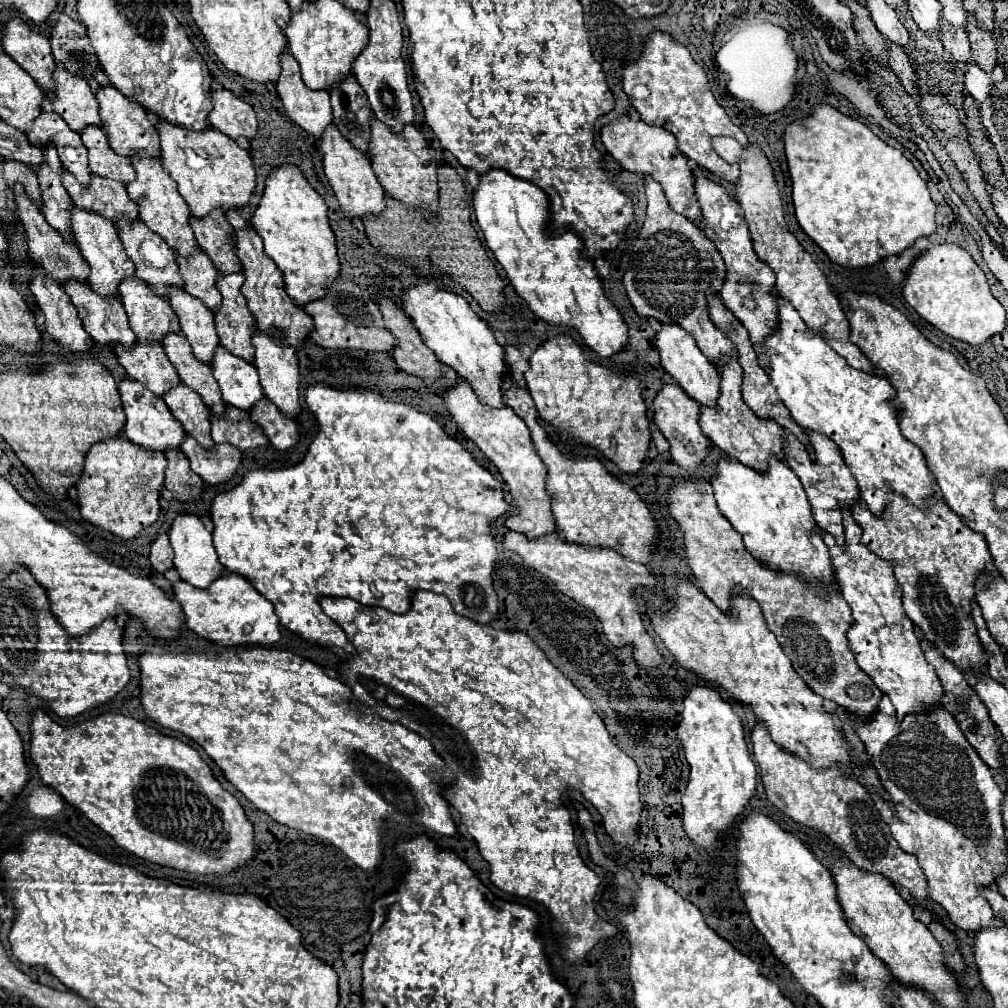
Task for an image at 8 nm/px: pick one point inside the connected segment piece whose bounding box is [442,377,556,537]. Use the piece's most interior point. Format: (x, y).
(502, 436)

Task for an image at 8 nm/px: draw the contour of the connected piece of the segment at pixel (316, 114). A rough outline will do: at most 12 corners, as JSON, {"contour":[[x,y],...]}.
{"contour":[[284,49],[276,91],[286,115],[316,139],[332,123],[328,91],[306,87]]}

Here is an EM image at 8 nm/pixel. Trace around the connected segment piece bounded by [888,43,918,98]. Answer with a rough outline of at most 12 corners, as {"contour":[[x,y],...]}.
{"contour":[[888,45],[888,67],[906,92],[918,97],[918,77],[902,47]]}

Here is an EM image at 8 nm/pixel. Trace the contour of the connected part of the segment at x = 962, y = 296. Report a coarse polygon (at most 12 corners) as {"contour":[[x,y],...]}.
{"contour":[[934,243],[902,295],[936,329],[970,345],[1006,327],[966,249]]}

